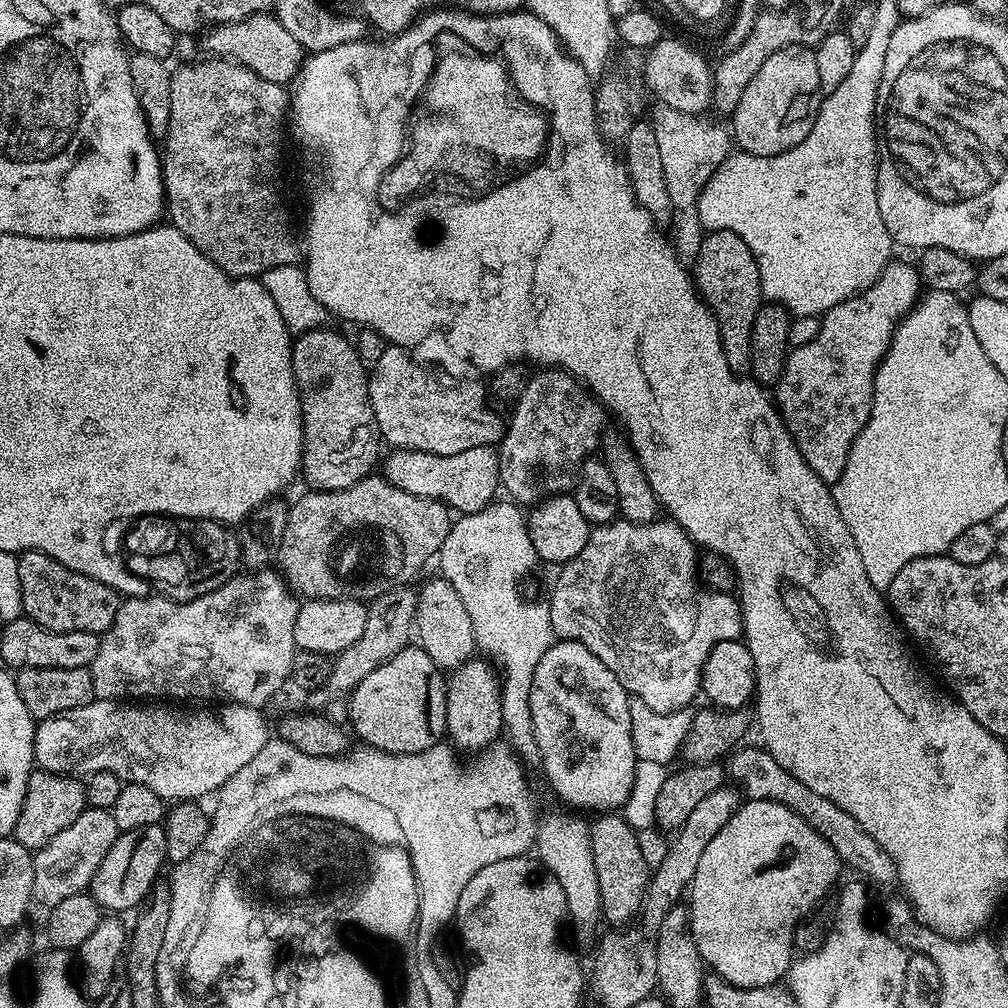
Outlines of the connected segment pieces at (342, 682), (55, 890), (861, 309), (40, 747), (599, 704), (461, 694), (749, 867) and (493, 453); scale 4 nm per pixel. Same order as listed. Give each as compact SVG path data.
M400 586L395 590L389 590L382 596L375 597L367 605L368 613L366 614L366 626L362 630L362 635L358 638L358 642L354 642L354 646L346 646L346 650L342 650L332 660L332 669L328 675L328 680L323 688L318 688L307 693L308 705L312 710L320 710L324 703L331 696L340 696L351 693L352 689L358 686L358 682L362 682L362 678L366 678L366 674L370 674L374 670L378 670L378 666L382 666L390 658L394 658L394 654L398 654L402 649L409 647L411 638L414 636L414 625L416 623L416 597L415 591L411 592L411 587Z
M85 807L84 812L78 814L78 818L74 818L74 822L70 822L70 826L66 826L66 830L54 834L54 838L50 838L50 842L46 842L46 846L35 849L32 857L32 869L34 870L33 897L37 901L41 900L45 906L51 906L62 902L64 898L70 898L74 894L85 891L91 885L98 866L102 866L102 858L106 858L106 850L110 850L110 846L114 846L114 842L120 833L120 828L114 822L109 809Z
M899 258L893 259L885 266L880 277L869 288L863 288L856 296L852 296L848 300L843 300L838 306L834 306L830 311L824 313L820 321L818 338L814 338L814 342L806 342L806 346L792 348L787 353L784 361L784 372L774 385L774 391L776 391L776 396L774 392L774 403L784 420L784 425L788 428L788 433L795 440L798 450L802 454L802 458L806 458L806 466L810 466L810 470L814 470L814 474L818 474L818 478L822 478L824 483L829 486L835 485L836 479L842 474L842 470L848 461L852 444L858 438L858 434L864 429L866 422L870 418L870 414L872 413L872 395L874 394L874 378L876 377L878 366L884 360L888 349L892 346L892 336L896 333L896 327L916 307L921 295L922 283L917 265L915 263L907 264L906 261L899 260Z
M95 699L86 706L39 721L34 738L35 767L53 774L113 772L121 781L150 786L165 802L196 802L207 792L219 793L220 787L270 739L260 708L225 703L221 712L187 712L184 706L143 708L140 704L143 703Z
M557 639L542 654L538 670L534 670L534 686L530 686L530 718L534 722L534 738L538 761L552 783L556 796L572 810L597 808L600 814L623 809L634 782L637 755L631 736L629 694L616 675L584 644L577 640Z
M479 658L467 660L465 664L455 669L446 680L448 689L446 736L461 753L464 751L479 754L485 751L497 741L495 740L497 737L501 737L504 731L500 676L497 669L487 659L484 660L479 660Z
M748 800L710 838L690 885L691 930L698 954L715 975L739 988L761 988L787 977L794 963L797 924L817 907L816 903L840 876L840 855L798 814L769 800Z
M493 445L474 446L458 454L430 454L413 448L398 448L389 453L382 460L382 475L398 490L440 500L460 514L482 510L497 499L496 488L498 492L501 487L500 453Z

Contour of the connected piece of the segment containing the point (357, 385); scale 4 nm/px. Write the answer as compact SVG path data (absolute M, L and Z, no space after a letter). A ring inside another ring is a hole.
M328 326L312 328L308 332L301 332L292 341L292 369L294 370L294 378L296 379L296 389L300 391L300 413L302 414L302 426L304 427L304 453L300 459L300 467L302 469L302 480L308 483L307 487L312 490L322 492L337 492L343 488L354 486L362 477L369 475L373 471L372 468L377 467L378 457L381 455L380 444L382 445L382 437L378 430L378 422L374 418L374 410L370 402L370 394L368 393L369 369L364 368L364 364L360 361L360 356L356 353L356 348L343 336L340 332L331 332Z

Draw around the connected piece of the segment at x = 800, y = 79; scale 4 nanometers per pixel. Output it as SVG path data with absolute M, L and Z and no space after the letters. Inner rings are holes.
M791 44L770 54L758 74L750 78L746 90L742 90L742 98L730 114L730 132L735 143L740 143L739 151L773 156L798 146L814 126L821 99L818 62L811 47Z

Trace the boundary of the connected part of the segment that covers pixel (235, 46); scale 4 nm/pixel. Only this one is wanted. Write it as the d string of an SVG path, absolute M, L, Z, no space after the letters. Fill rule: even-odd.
M268 12L247 16L245 20L233 24L218 24L207 31L204 48L208 52L205 53L216 58L231 58L275 84L287 85L299 73L306 59L306 49L300 45L298 38L294 38L294 34L290 34L290 30L286 30L286 26L282 26L282 22Z

